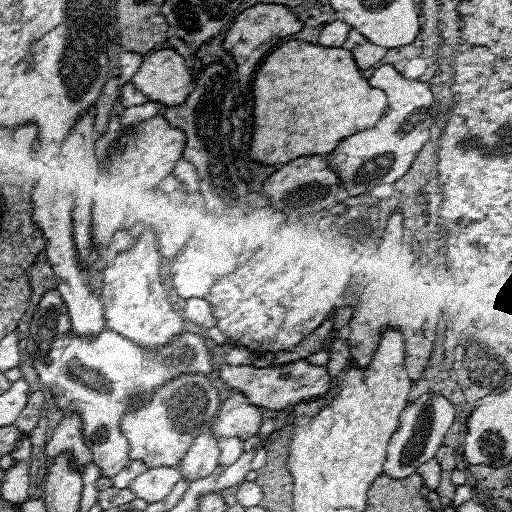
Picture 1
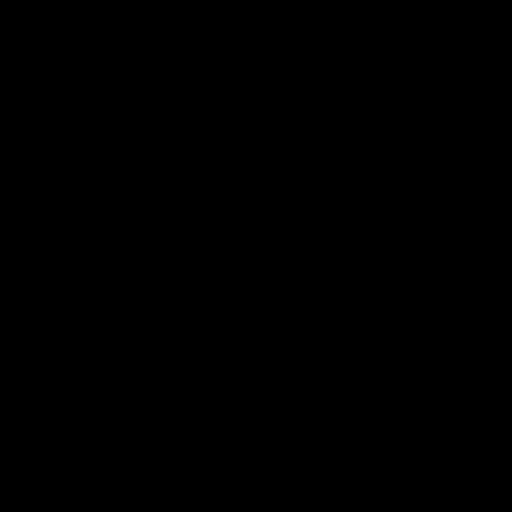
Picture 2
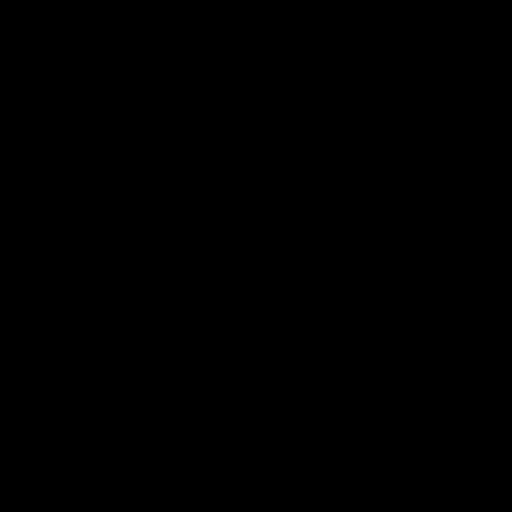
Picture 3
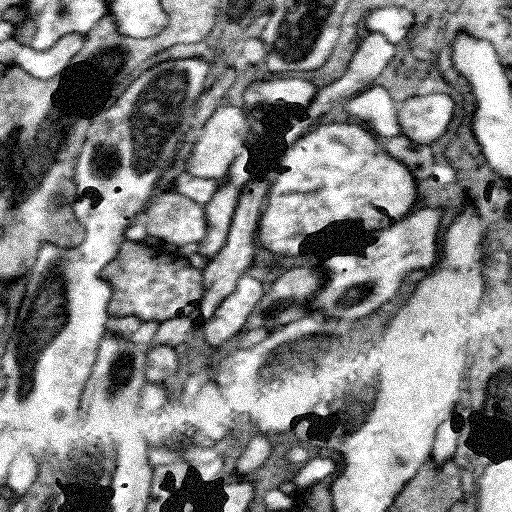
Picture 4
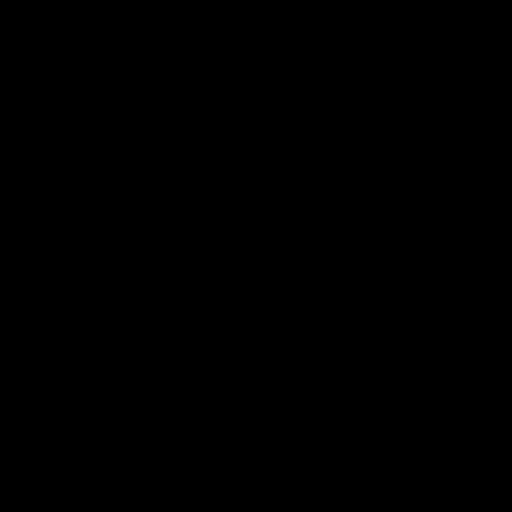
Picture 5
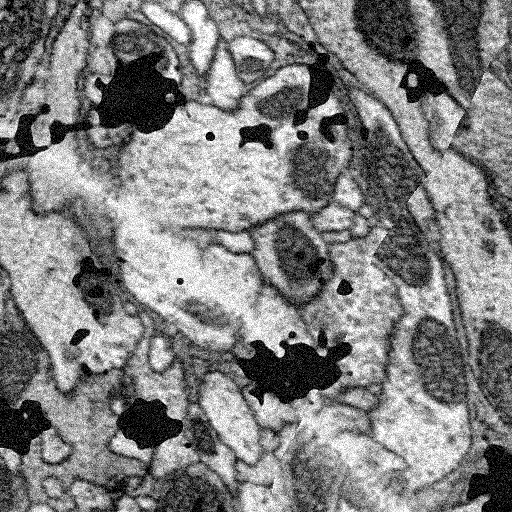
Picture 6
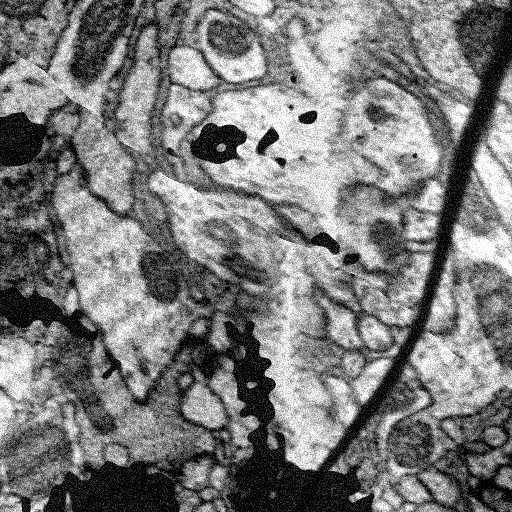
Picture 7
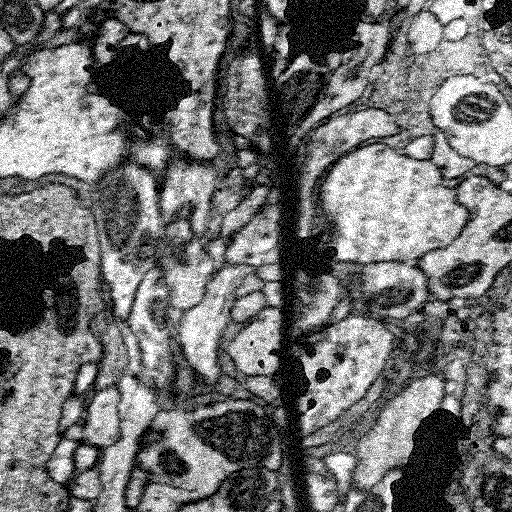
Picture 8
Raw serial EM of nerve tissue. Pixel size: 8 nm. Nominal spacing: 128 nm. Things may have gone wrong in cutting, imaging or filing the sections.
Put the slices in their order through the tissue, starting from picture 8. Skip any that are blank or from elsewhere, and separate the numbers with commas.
8, 1, 4, 7, 6

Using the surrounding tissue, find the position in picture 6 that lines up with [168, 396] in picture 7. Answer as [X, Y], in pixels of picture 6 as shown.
[104, 432]

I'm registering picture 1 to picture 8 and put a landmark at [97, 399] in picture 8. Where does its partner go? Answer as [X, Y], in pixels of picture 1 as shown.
[43, 341]

